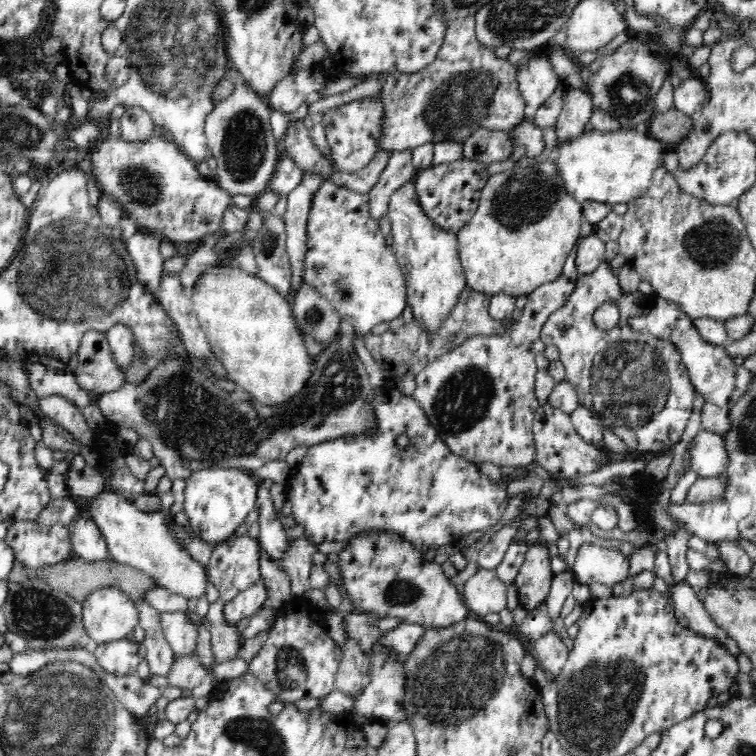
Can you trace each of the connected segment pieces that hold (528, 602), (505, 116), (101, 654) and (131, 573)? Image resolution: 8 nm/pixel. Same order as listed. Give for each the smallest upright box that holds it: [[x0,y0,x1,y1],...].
[[515,540,554,611],[377,15,529,154],[94,639,142,676],[6,557,156,605]]

